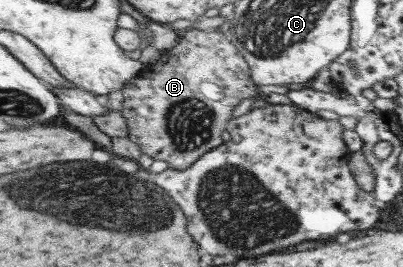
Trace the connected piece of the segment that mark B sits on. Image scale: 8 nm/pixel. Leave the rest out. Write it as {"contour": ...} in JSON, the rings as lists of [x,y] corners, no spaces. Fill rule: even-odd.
{"contour":[[[187,29],[180,44],[163,54],[158,63],[149,65],[122,89],[124,99],[120,113],[128,120],[129,137],[140,144],[143,153],[154,160],[166,161],[172,169],[184,170],[192,167],[209,150],[224,143],[222,133],[234,119],[234,107],[244,99],[259,99],[261,95],[258,94],[258,85],[253,83],[252,69],[233,38],[217,29]]]}

